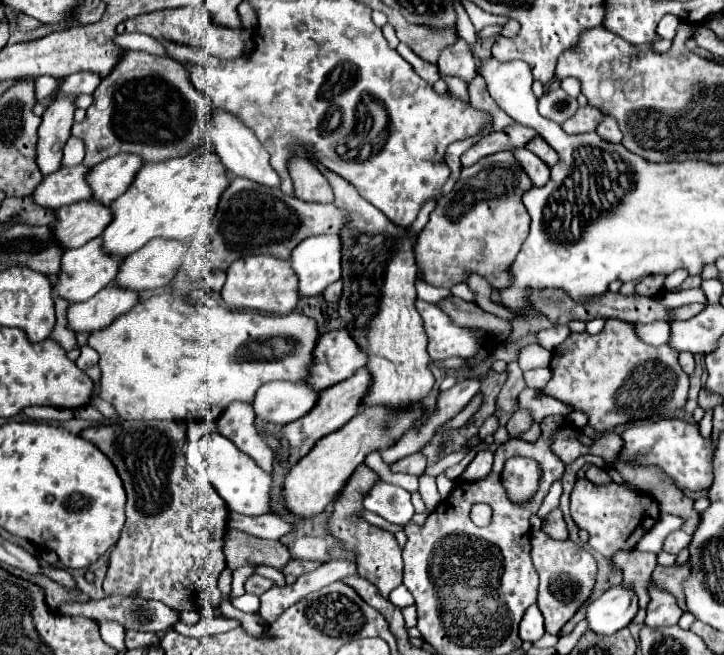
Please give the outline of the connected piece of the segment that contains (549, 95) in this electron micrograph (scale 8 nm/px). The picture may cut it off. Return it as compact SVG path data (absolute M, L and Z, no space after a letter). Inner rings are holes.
M556 88L556 90L546 90L538 98L538 110L544 118L550 118L552 122L562 124L578 110L578 102L576 98L570 98L562 88Z

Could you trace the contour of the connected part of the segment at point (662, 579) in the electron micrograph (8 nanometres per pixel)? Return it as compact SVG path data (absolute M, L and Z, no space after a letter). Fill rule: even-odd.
M688 564L684 566L656 566L656 570L652 572L652 582L656 588L670 592L672 596L676 596L676 602L682 610L686 610L686 602L684 602L684 592L682 592L682 580L688 576L690 568Z

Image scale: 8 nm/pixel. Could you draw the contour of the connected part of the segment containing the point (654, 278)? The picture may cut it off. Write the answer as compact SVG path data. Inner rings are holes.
M652 274L652 276L646 276L646 278L642 278L642 280L636 284L636 294L656 296L656 294L664 292L664 280L666 280L664 274Z

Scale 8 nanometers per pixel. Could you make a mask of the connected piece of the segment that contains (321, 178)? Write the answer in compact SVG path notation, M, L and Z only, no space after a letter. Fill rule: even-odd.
M296 156L290 160L290 176L294 182L294 194L300 200L320 204L334 202L334 192L328 178L306 158Z

